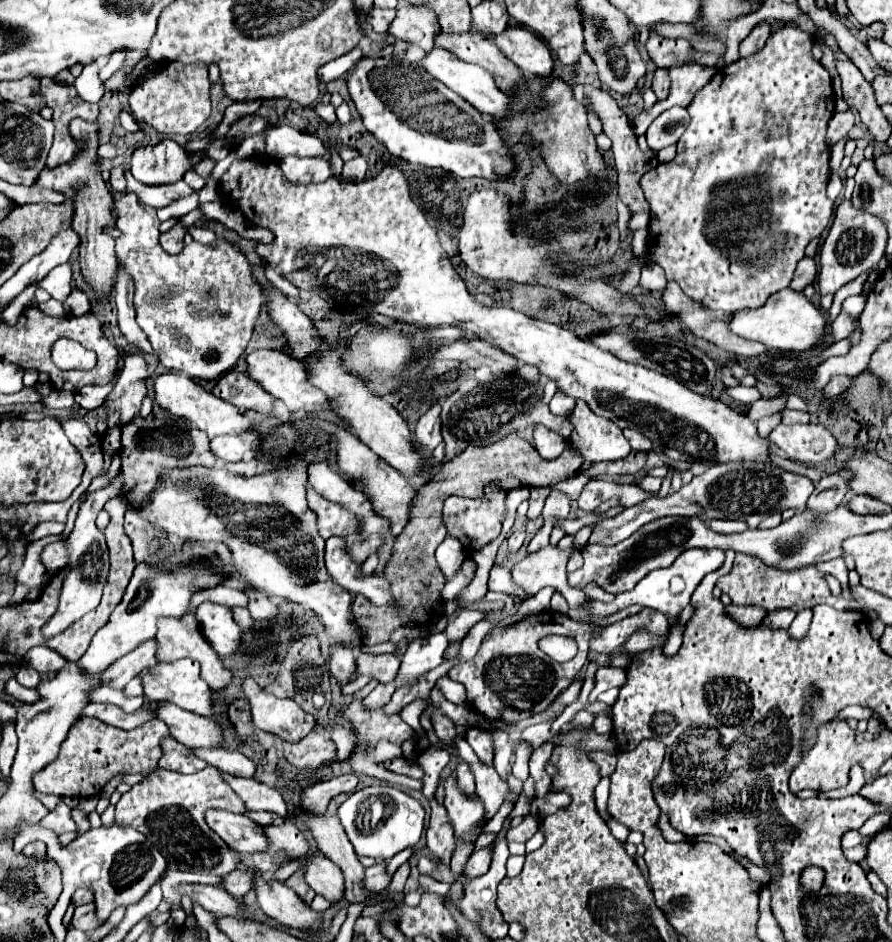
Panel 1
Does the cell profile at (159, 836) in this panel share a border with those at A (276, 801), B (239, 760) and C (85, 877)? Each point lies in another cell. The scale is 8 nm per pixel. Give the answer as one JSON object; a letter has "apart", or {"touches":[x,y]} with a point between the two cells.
{"A":{"touches":[234,791]},"B":{"touches":[215,767]},"C":{"touches":[147,840]}}

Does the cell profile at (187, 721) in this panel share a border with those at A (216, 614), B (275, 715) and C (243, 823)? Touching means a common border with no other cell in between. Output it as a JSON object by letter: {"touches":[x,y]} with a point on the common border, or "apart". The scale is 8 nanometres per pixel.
{"A":"apart","B":"apart","C":"apart"}

